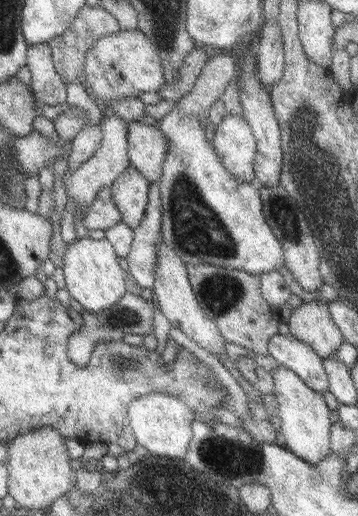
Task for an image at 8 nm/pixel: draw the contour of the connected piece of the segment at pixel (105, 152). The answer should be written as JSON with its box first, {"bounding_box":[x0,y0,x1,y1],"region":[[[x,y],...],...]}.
{"bounding_box":[63,116,130,238],"region":[[[102,116],[99,122],[99,131],[101,131],[101,142],[95,149],[95,152],[87,158],[85,162],[71,170],[68,169],[63,173],[63,188],[69,200],[75,200],[75,212],[73,214],[73,228],[75,229],[75,238],[88,236],[90,232],[81,225],[81,216],[85,208],[93,202],[93,198],[99,190],[107,189],[109,185],[117,180],[122,170],[130,166],[128,163],[128,131],[127,122],[117,117]]]}

